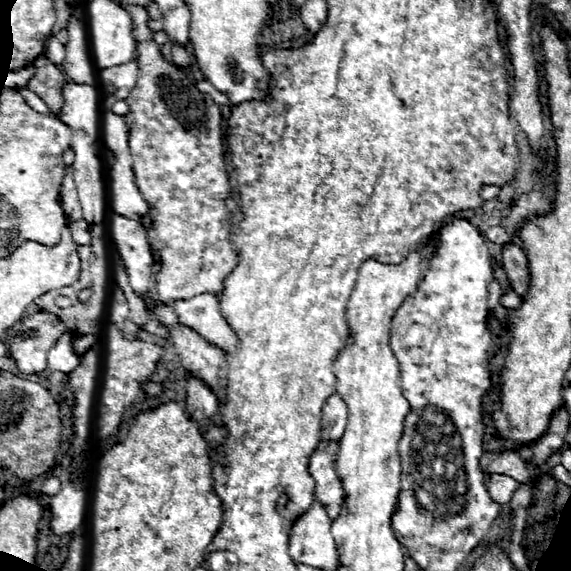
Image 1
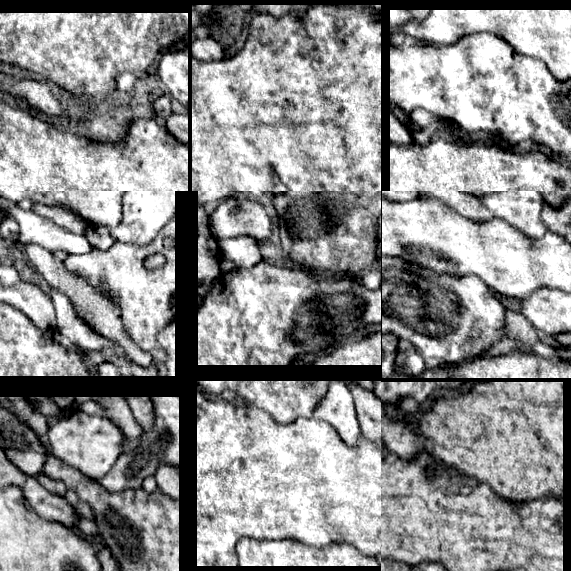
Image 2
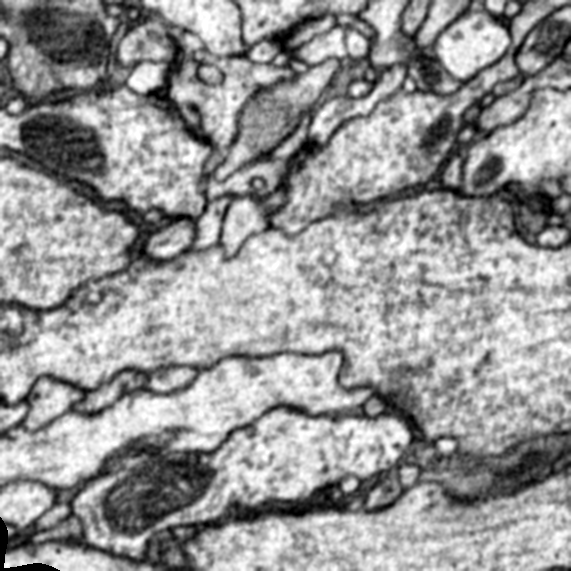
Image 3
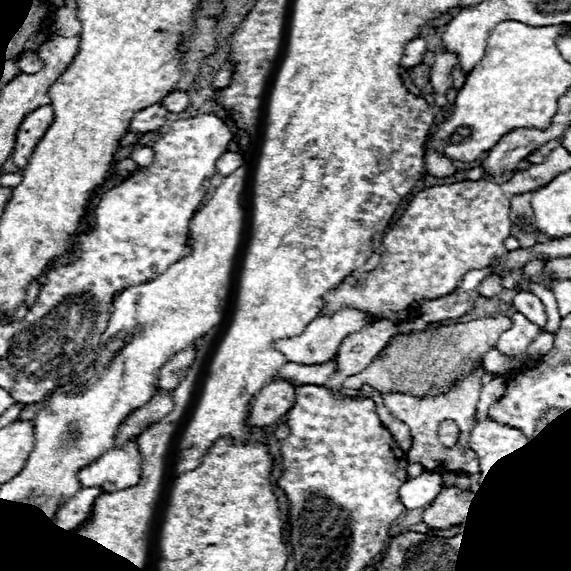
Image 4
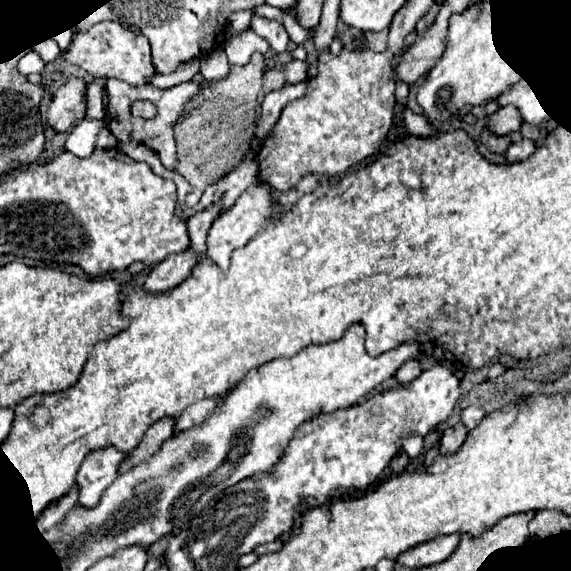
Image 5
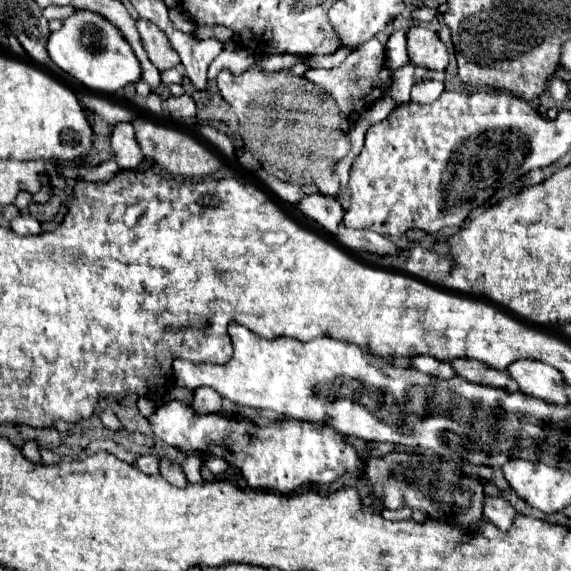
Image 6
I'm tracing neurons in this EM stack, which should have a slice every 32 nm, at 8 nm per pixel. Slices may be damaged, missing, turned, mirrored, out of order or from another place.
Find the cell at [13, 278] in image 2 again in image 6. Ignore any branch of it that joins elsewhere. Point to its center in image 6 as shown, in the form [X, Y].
[182, 109]

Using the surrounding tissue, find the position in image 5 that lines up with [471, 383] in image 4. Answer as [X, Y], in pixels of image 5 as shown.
[195, 91]

